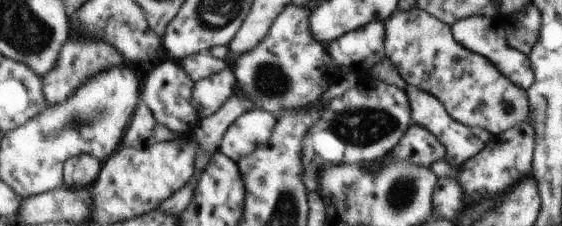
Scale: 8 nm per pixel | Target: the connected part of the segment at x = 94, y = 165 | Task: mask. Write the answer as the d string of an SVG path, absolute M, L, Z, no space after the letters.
M81 154L64 164L64 186L72 189L89 188L99 176L101 162L94 156Z

